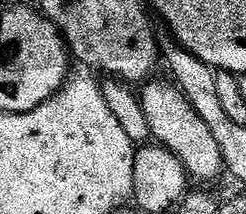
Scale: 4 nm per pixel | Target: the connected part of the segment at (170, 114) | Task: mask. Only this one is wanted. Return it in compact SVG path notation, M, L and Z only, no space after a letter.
M151 81L142 88L141 102L143 104L145 120L148 121L151 130L150 138L154 140L158 146L169 149L169 153L173 153L181 161L181 165L187 170L188 176L192 180L200 179L200 184L207 185L210 179L215 179L219 174L224 174L224 165L221 155L220 146L217 145L216 138L209 131L209 126L205 125L201 117L197 115L197 110L193 109L193 105L189 103L186 97L179 91L174 82L155 83Z

